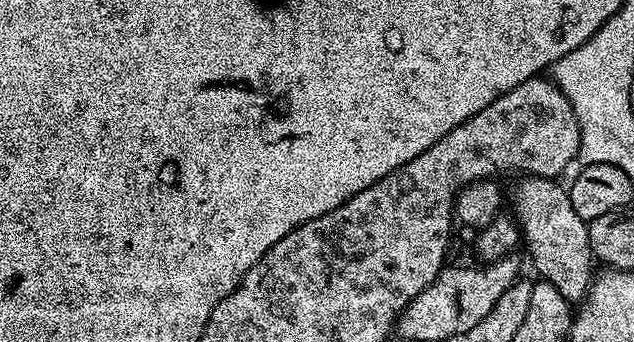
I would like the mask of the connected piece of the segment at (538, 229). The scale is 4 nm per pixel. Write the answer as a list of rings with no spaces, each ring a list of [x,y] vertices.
[[[524,175],[520,180],[523,181],[515,188],[513,215],[519,222],[521,240],[525,248],[527,244],[532,266],[542,279],[557,286],[566,300],[582,301],[593,279],[588,221],[581,219],[577,210],[573,210],[570,191],[564,185],[562,188],[558,179]]]

